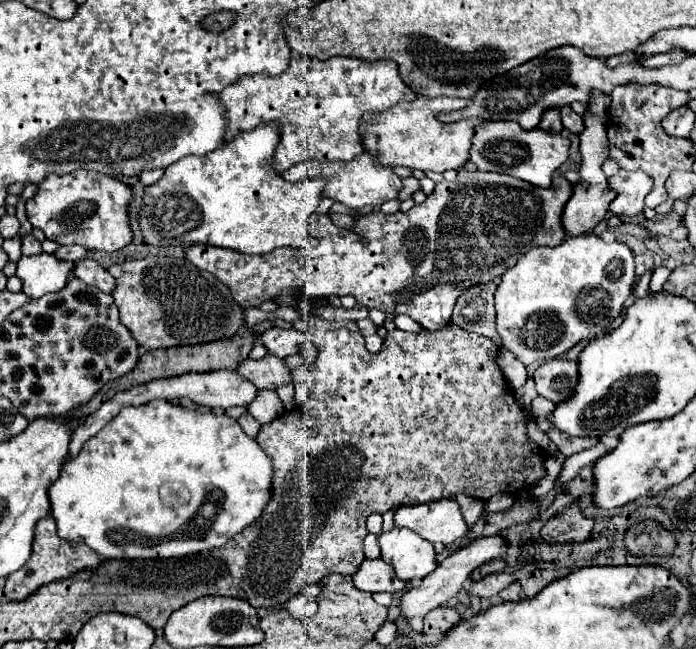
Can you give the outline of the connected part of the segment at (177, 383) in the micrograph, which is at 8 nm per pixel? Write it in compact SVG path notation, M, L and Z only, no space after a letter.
M217 370L217 372L187 372L187 374L181 374L181 376L173 376L173 378L167 378L167 380L153 380L153 382L147 382L147 384L141 384L141 386L135 386L131 390L125 390L125 392L117 392L117 396L109 398L99 410L95 410L93 414L89 414L85 418L83 424L79 424L79 428L75 428L73 432L73 440L71 440L71 448L69 448L69 456L77 456L79 450L83 448L83 444L93 438L101 426L105 426L113 416L117 416L121 412L121 408L125 406L141 406L141 404L147 404L155 398L163 398L163 400L179 400L179 398L189 398L191 402L197 402L197 404L205 404L205 406L211 406L211 408L231 408L231 406L249 406L253 402L257 394L257 388L253 384L249 384L249 380L241 378L237 372L233 370Z

